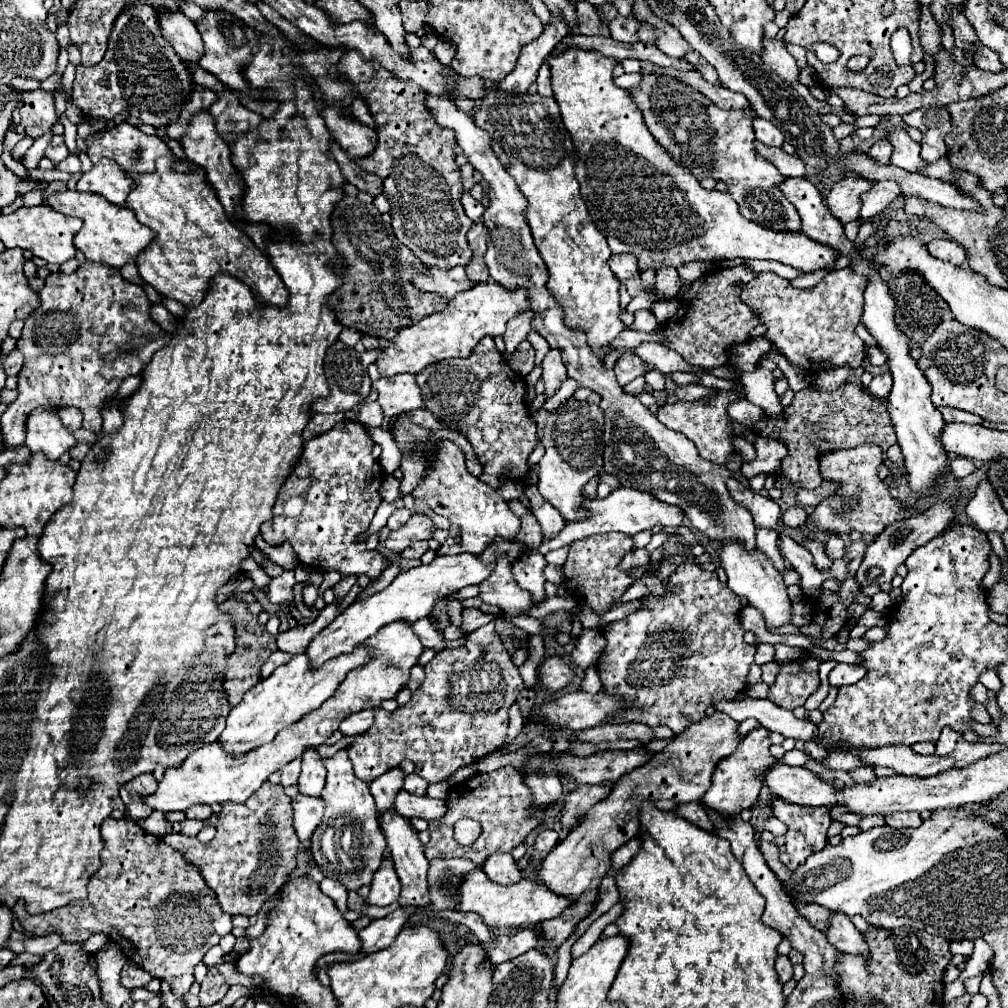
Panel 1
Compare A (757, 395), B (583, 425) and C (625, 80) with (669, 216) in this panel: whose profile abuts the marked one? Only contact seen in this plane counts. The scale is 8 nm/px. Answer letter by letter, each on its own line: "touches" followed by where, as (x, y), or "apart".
A: apart
B: apart
C: touches (619, 86)

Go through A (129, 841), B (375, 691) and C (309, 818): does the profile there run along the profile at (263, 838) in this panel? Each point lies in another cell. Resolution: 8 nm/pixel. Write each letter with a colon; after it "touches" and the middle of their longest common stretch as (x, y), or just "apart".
A: touches (200, 874)
B: touches (248, 797)
C: touches (293, 824)

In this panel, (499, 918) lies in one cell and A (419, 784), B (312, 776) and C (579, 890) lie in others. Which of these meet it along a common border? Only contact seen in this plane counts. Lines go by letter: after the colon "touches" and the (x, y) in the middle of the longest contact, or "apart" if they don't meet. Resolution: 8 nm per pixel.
A: apart
B: apart
C: touches (557, 895)

